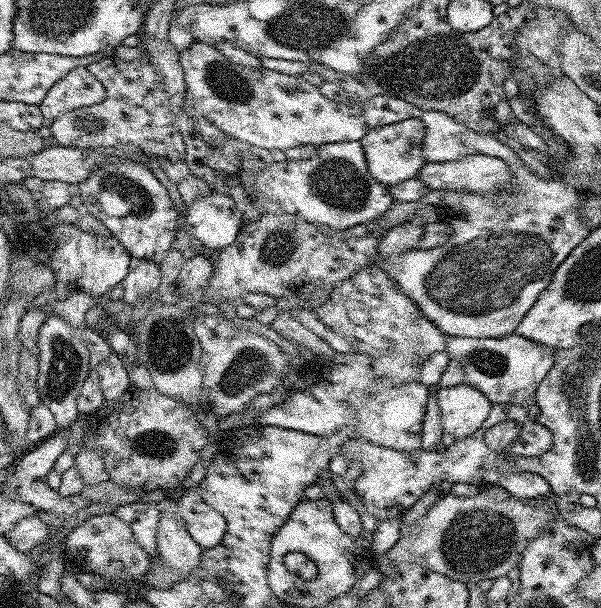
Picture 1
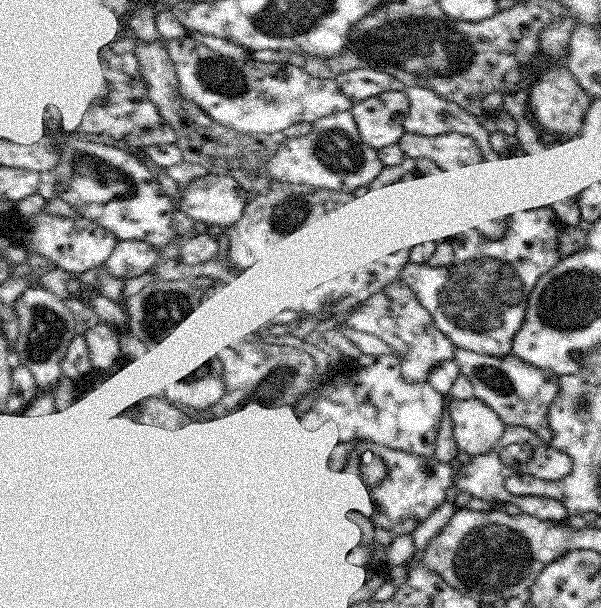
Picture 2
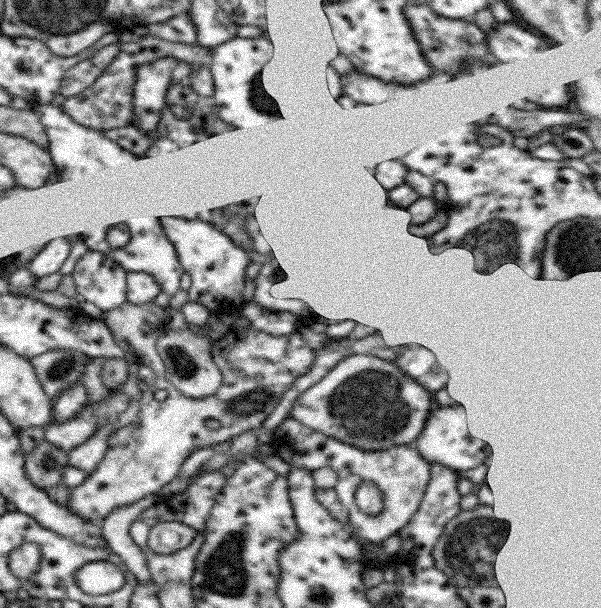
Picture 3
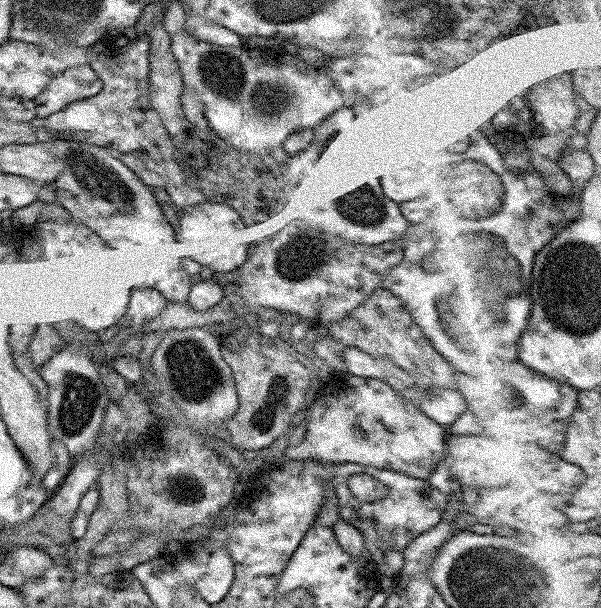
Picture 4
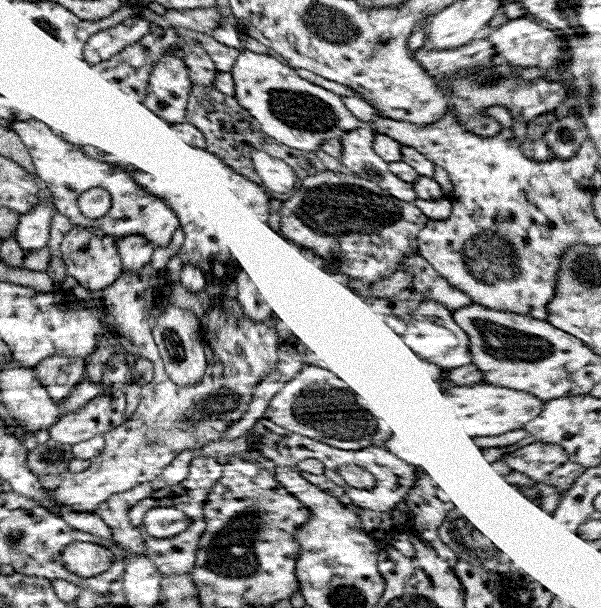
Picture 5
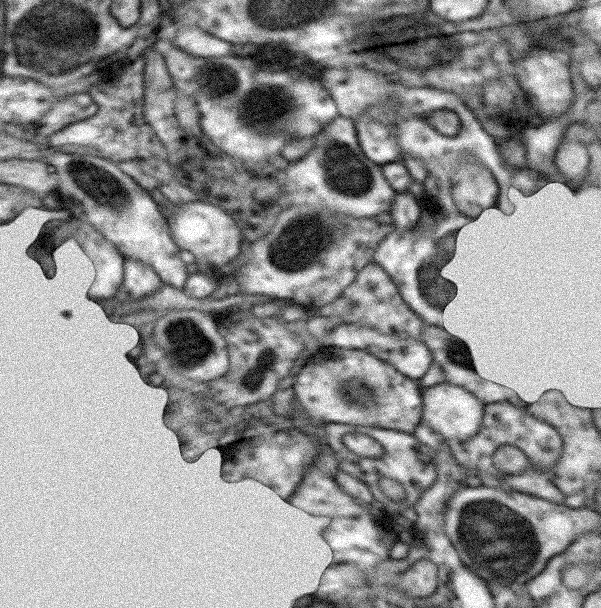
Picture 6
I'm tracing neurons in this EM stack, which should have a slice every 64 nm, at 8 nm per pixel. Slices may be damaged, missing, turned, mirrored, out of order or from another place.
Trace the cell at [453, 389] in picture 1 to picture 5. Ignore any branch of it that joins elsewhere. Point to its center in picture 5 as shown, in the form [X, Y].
[475, 410]

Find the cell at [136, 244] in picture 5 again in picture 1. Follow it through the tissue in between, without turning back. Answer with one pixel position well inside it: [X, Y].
[143, 284]

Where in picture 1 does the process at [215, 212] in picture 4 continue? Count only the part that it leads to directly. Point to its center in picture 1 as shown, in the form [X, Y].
[217, 222]

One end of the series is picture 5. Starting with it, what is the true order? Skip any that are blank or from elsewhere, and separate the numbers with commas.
5, 3, 6, 4, 2, 1

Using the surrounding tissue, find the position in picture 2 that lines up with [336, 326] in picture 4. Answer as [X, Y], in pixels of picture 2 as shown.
[350, 316]

